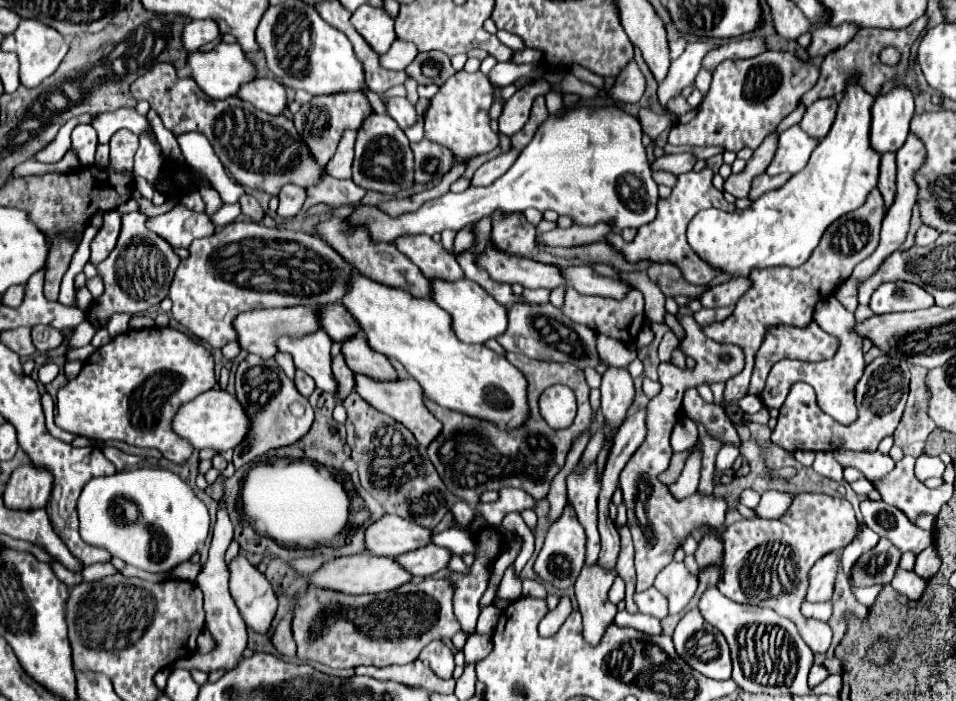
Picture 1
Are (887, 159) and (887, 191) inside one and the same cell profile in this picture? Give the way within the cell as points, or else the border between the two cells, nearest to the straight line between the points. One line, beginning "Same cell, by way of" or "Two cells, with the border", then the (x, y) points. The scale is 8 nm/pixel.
Same cell, by way of (884, 176)

